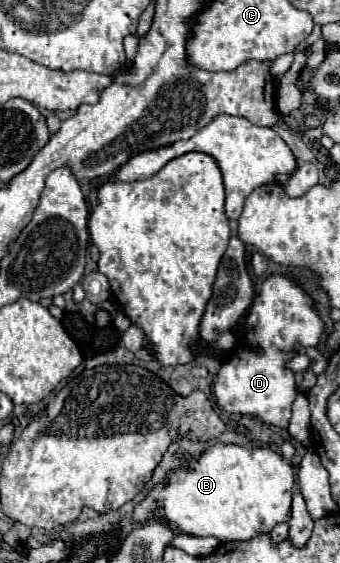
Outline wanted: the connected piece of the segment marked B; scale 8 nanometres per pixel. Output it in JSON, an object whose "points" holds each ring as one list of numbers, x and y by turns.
{"points":[[216,444,200,454,200,460,188,462,186,468,176,468,168,472,168,484,156,486,150,496,140,502,132,514,136,522,144,522,150,512,158,508,162,502,162,516,174,524,180,532,190,536,214,536,220,542,234,542,234,540,252,540,260,534,268,534,276,524,290,520,290,506,294,496,294,472,288,460,282,454,270,448,244,448,238,444]]}

